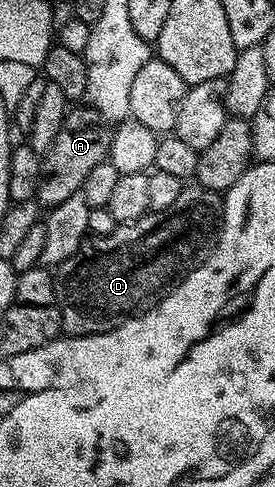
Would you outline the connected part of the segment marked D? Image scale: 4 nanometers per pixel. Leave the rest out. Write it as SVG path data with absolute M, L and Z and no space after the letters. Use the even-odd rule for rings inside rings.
M199 187L185 188L182 195L166 211L149 211L142 219L117 225L110 235L89 235L60 265L55 266L56 305L60 308L60 328L65 334L81 337L105 333L132 317L139 317L156 306L163 297L180 284L190 271L206 260L216 238L220 236L224 203L221 194Z

